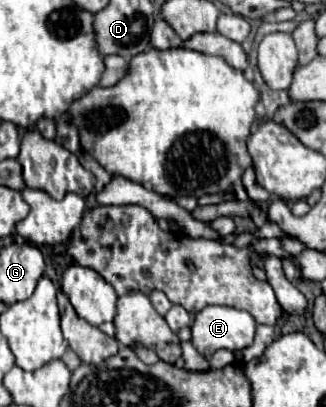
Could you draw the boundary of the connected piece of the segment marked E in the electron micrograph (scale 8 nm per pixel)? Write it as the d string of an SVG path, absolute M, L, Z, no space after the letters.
M205 307L195 315L191 343L205 357L211 357L217 349L235 353L253 343L255 325L255 319L243 309Z

